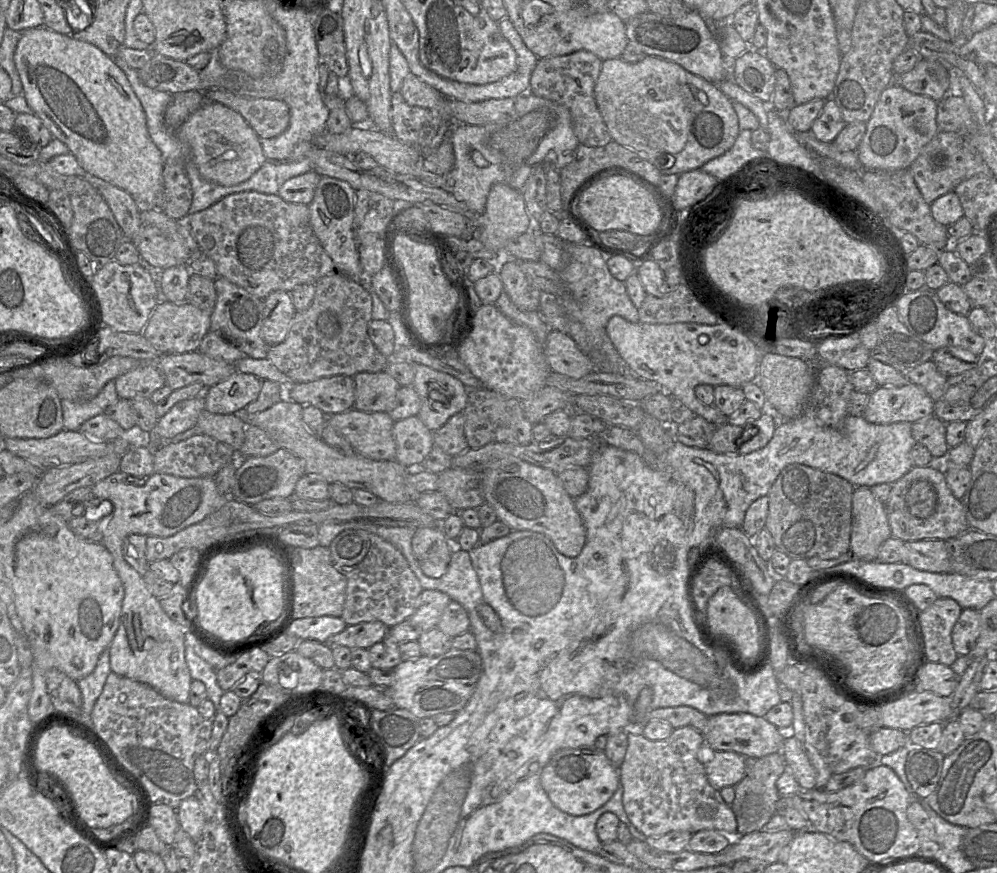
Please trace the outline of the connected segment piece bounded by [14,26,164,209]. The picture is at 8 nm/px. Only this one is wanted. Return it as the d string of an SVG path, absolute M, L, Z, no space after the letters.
M40 26L22 32L14 62L27 104L53 138L67 145L86 175L125 190L141 207L161 209L162 154L149 135L141 102L114 58L91 43Z

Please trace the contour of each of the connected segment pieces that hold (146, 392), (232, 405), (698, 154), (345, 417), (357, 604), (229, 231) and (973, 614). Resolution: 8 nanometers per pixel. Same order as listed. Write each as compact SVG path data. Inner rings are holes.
M144 363L114 381L119 399L129 401L147 399L166 384L163 374L158 369Z
M236 370L227 379L205 390L204 409L214 414L242 414L243 409L258 398L262 383L257 376Z
M647 55L635 63L621 58L602 61L594 97L611 140L647 158L662 175L681 175L700 169L711 159L728 151L740 132L732 100L718 88L718 84L713 84L672 61L655 56Z
M356 408L328 416L330 424L353 446L355 451L373 460L395 460L396 442L393 436L395 421L386 412L363 412Z
M348 529L340 534L338 534L334 540L331 542L330 546L330 553L332 558L332 563L335 567L335 569L342 574L346 579L346 599L344 602L344 608L342 611L341 618L347 625L356 625L363 622L373 622L373 621L380 621L384 623L388 628L399 624L400 622L408 619L415 611L415 608L417 607L417 597L421 594L423 588L416 577L416 575L413 573L413 571L410 569L409 564L405 557L402 555L402 553L394 547L391 543L384 540L380 536L367 532L365 530L361 529Z
M244 191L236 194L231 194L216 202L209 208L188 215L185 219L185 224L192 237L196 241L201 252L210 257L216 266L218 277L223 277L237 286L244 288L249 293L255 295L259 299L264 300L271 292L285 291L291 292L296 286L302 284L314 284L325 275L335 272L335 267L332 259L323 249L318 238L313 232L309 219L309 209L305 204L289 203L280 198L277 194L263 194L256 191Z
M966 608L952 629L952 643L958 656L966 656L975 647L980 630L979 611Z

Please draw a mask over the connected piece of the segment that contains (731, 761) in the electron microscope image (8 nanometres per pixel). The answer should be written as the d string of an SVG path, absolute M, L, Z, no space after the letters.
M715 751L713 759L705 763L704 768L715 789L735 786L745 776L745 757L734 751Z

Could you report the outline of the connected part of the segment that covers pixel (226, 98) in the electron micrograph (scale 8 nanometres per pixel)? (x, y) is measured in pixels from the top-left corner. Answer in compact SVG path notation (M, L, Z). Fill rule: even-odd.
M210 88L204 94L207 100L238 112L259 138L276 137L288 127L290 110L281 100L246 97L221 88Z

